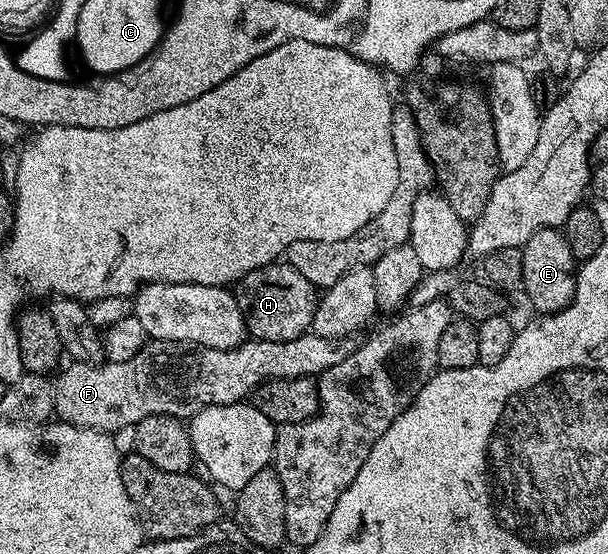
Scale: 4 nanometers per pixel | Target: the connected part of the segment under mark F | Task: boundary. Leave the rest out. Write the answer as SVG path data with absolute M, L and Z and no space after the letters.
M314 334L293 338L289 342L265 342L251 338L238 348L229 350L206 348L200 344L181 344L177 340L151 340L144 343L143 349L133 354L129 362L68 363L68 368L64 367L53 380L55 416L64 424L112 434L119 434L122 428L134 429L136 424L153 414L190 418L209 406L246 401L260 384L266 384L269 380L292 380L298 376L317 378L329 370L329 366L337 366L337 362L347 357L349 348L345 345L346 343L336 343Z

